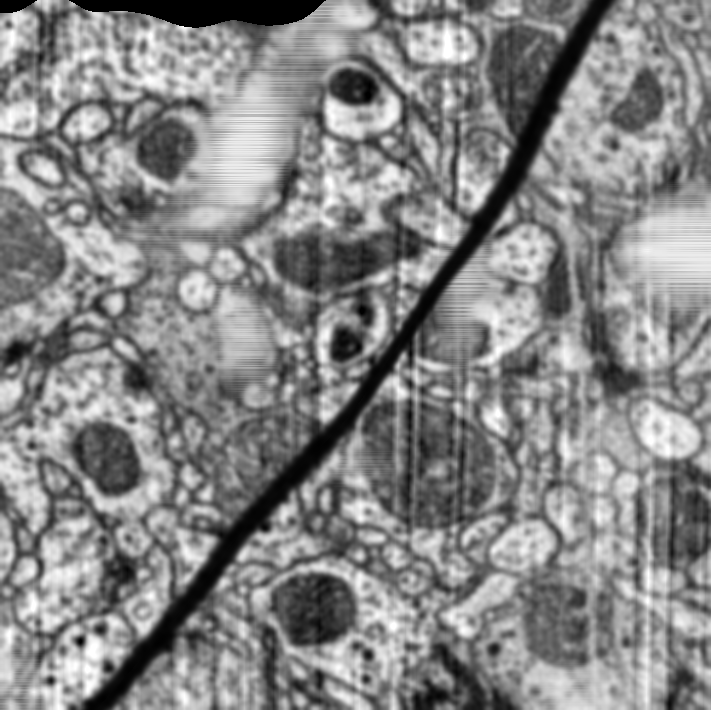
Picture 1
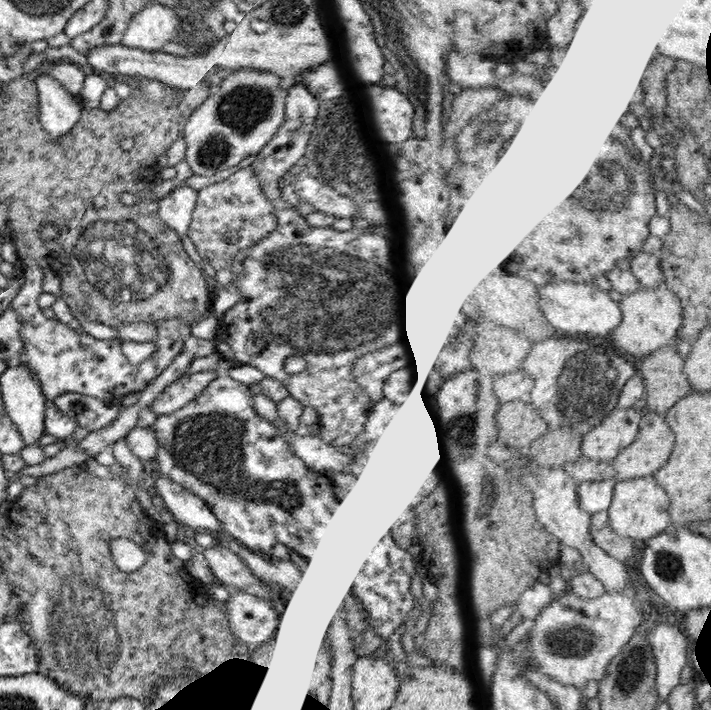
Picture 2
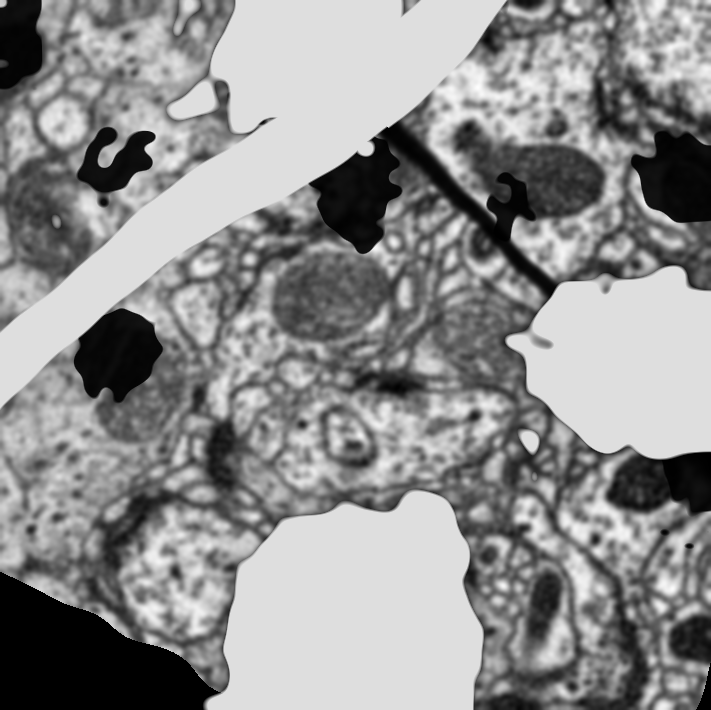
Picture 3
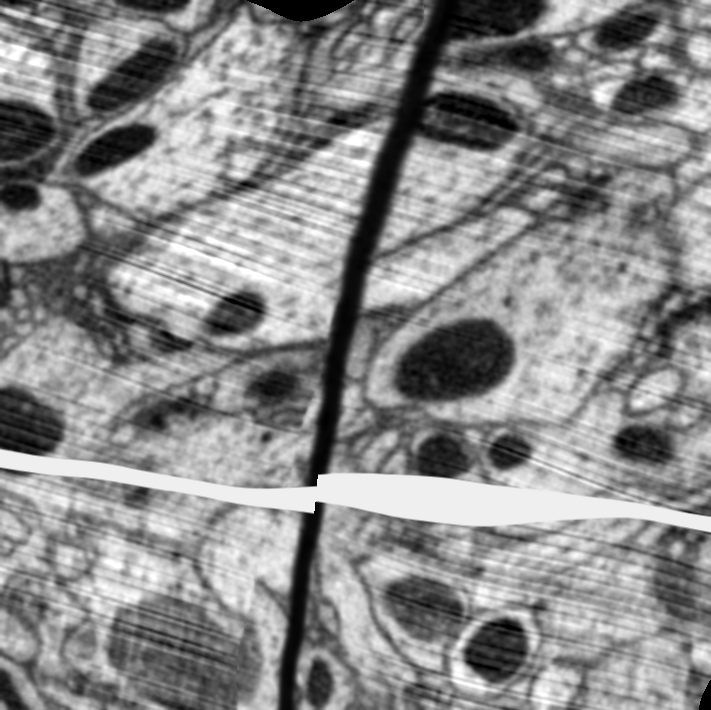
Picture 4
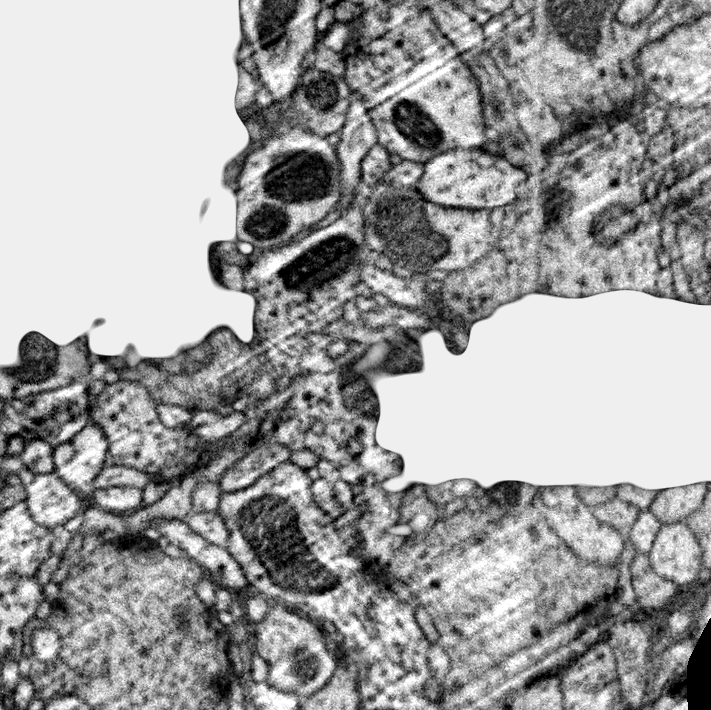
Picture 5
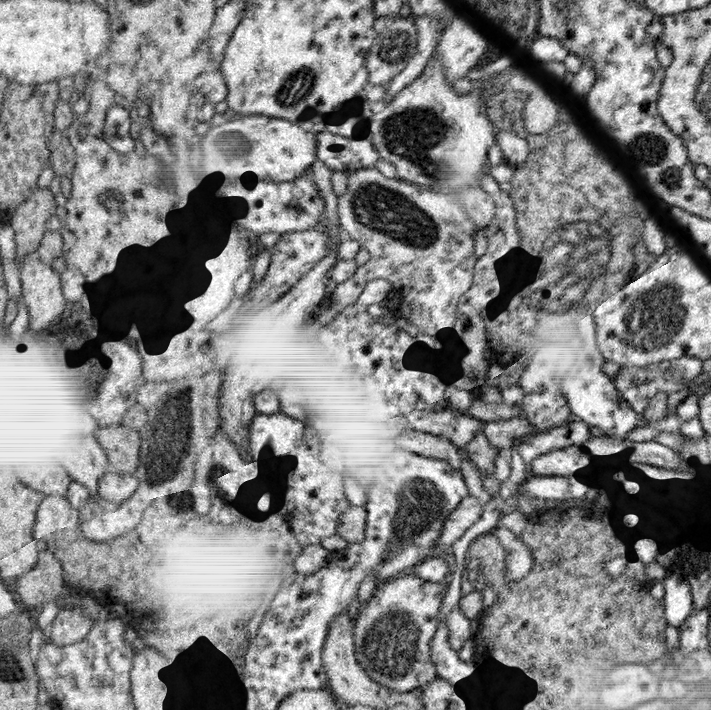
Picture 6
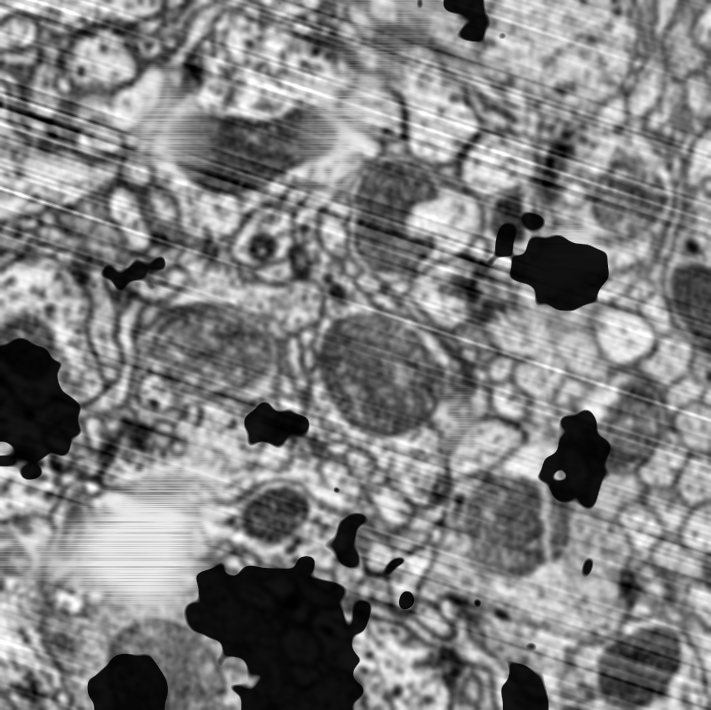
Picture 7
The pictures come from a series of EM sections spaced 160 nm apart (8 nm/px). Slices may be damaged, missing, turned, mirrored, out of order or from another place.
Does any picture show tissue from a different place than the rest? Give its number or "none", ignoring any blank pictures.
4

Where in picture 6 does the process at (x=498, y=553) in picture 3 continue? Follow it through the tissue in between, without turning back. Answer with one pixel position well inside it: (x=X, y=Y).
(x=591, y=395)

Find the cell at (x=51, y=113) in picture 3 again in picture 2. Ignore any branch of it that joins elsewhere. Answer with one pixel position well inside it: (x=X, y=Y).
(x=581, y=311)

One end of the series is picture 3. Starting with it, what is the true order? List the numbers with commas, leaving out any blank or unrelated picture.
3, 7, 1, 2, 5, 6

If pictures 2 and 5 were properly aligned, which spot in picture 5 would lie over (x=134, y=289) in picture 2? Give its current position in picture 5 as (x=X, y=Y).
(x=190, y=364)

